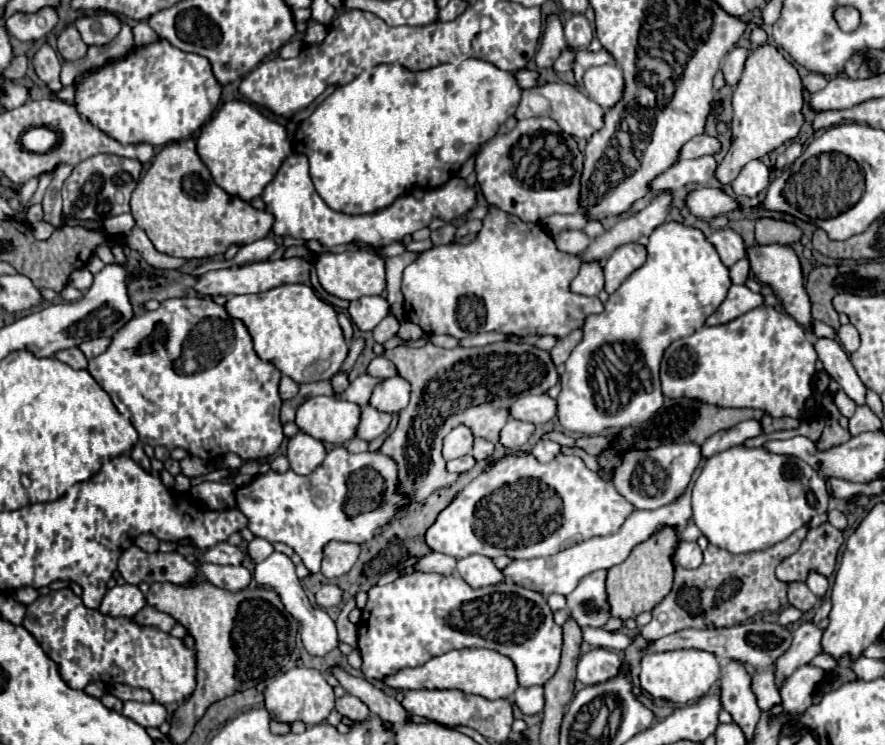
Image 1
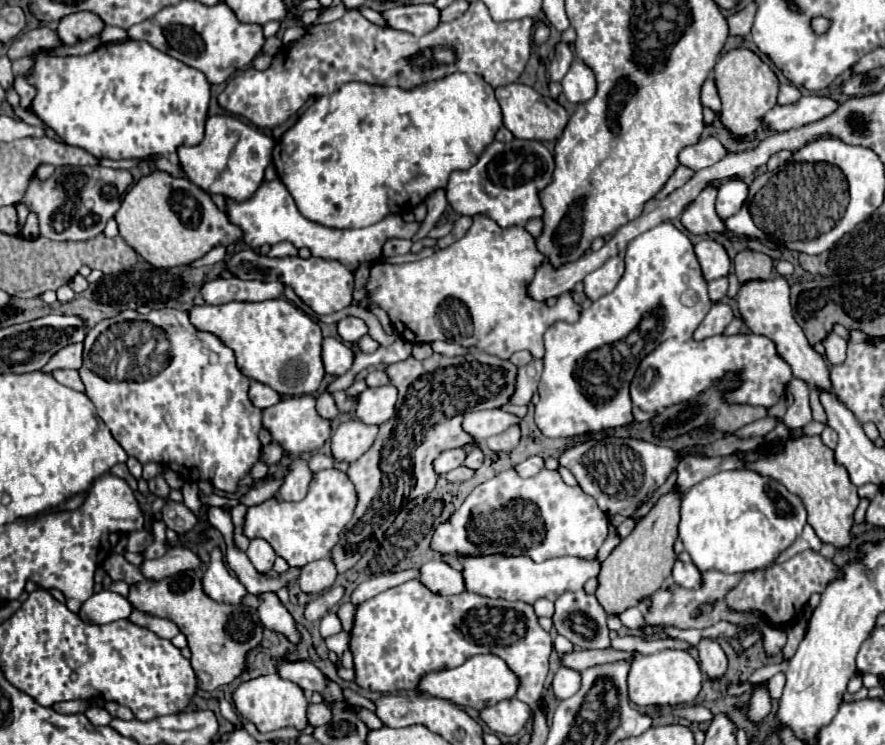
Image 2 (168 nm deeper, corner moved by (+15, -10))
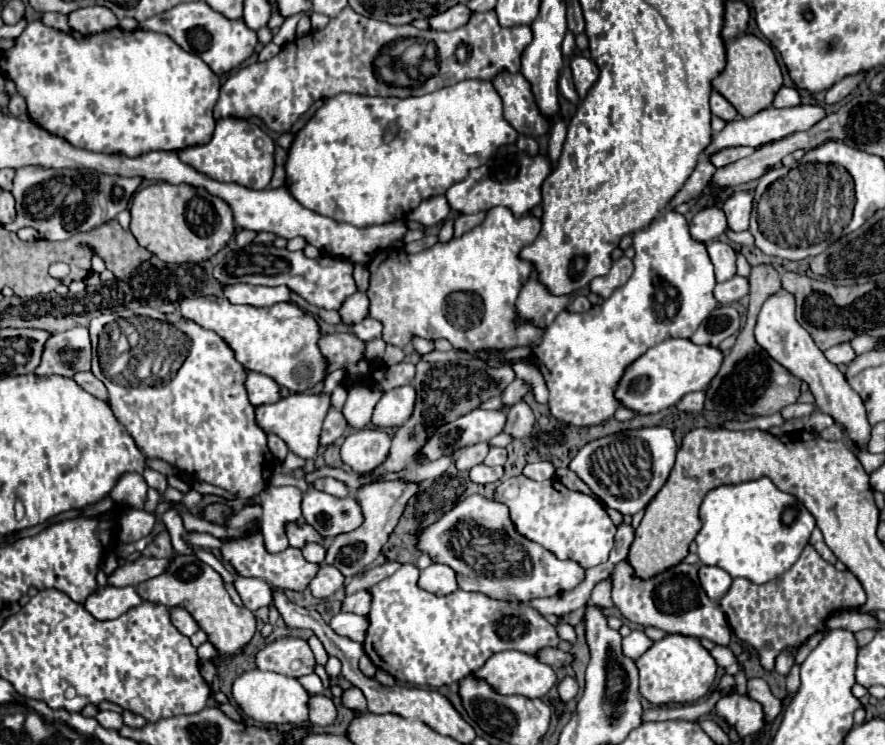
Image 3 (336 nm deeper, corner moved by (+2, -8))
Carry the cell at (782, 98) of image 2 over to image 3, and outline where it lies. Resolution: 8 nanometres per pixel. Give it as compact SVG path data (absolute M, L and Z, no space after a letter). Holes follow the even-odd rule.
M782 88L774 100L776 108L786 108L786 106L798 106L800 104L800 92L796 88Z

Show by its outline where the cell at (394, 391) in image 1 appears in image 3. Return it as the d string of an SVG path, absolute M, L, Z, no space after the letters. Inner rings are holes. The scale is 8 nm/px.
M408 384L400 386L400 388L386 390L374 408L372 424L376 428L388 428L388 426L398 428L398 426L402 426L410 418L410 412L414 408L414 396L416 396L416 392Z

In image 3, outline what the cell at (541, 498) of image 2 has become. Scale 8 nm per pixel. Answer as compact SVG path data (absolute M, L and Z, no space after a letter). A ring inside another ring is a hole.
M524 474L512 476L500 482L494 492L494 500L508 506L510 520L518 534L532 542L538 542L558 560L570 558L584 568L592 568L608 560L616 534L614 522L592 496L566 488L558 478L536 482Z

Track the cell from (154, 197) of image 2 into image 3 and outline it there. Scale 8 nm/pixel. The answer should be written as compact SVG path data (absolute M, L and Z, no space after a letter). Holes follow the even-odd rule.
M150 184L134 194L130 212L130 232L138 244L168 264L208 260L222 250L236 232L230 206L218 196L210 196L204 188L192 188L188 184Z

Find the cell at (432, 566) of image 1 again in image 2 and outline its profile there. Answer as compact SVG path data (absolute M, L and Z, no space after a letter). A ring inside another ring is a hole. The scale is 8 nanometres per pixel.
M405 570L405 572L397 572L397 574L385 574L385 576L377 576L377 578L371 578L363 584L359 584L353 594L351 594L351 602L355 606L359 606L361 602L377 596L379 592L391 588L391 586L397 586L397 584L403 584L407 580L413 580L413 578L419 578L419 570Z

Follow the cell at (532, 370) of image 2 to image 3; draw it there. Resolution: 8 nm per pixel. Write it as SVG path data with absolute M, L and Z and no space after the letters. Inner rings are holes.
M516 378L516 380L510 384L510 388L506 388L506 392L504 392L504 396L502 396L502 402L504 402L504 406L506 406L504 410L508 410L510 406L514 406L516 402L522 402L524 396L530 394L530 392L532 392L532 386L530 386L528 382Z

